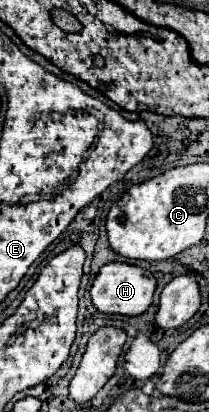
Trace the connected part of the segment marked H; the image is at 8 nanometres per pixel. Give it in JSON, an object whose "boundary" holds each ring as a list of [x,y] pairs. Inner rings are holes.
{"boundary":[[[108,263],[96,275],[90,289],[90,297],[92,297],[94,307],[100,313],[136,317],[136,315],[142,315],[152,305],[154,289],[156,289],[156,279],[150,271],[138,265],[128,265],[128,263]]]}

